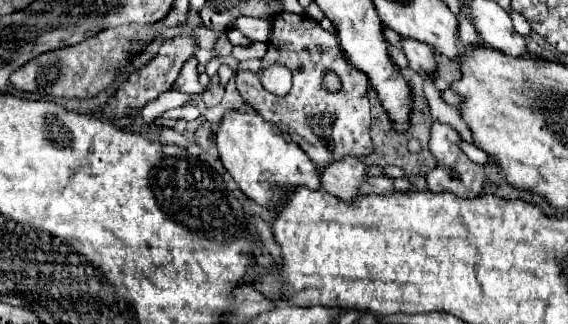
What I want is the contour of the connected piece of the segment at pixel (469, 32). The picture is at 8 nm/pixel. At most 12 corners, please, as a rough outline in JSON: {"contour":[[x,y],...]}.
{"contour":[[460,16],[460,40],[464,46],[486,46],[474,24]]}

